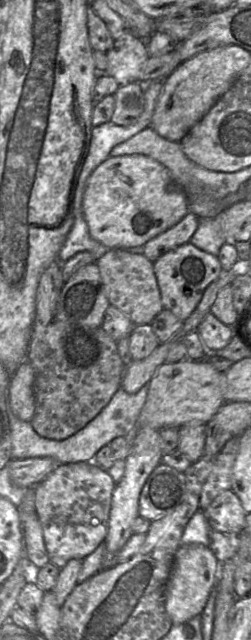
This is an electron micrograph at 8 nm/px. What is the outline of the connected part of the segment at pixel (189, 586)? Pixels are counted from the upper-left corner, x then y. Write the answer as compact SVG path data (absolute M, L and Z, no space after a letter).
M198 543L178 547L164 594L165 609L173 624L186 623L202 613L212 589L218 583L220 565L209 547Z

